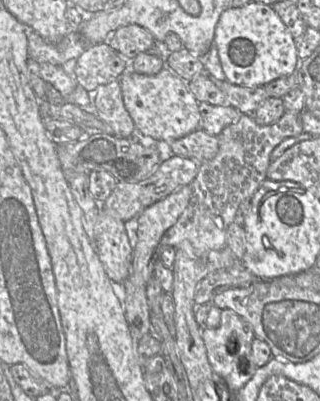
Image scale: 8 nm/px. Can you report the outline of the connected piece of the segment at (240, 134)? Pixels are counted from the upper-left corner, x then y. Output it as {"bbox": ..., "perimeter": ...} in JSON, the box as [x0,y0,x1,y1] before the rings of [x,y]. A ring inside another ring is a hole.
{"bbox":[130,111,304,287],"perimeter":[[[286,111],[277,122],[270,125],[260,125],[251,114],[241,114],[234,123],[225,127],[218,135],[219,151],[216,157],[200,164],[196,178],[138,215],[137,243],[130,274],[142,277],[146,287],[154,274],[154,263],[166,245],[193,256],[226,248],[227,228],[235,221],[241,202],[251,199],[267,179],[274,148],[283,140],[304,132],[301,113]]]}

